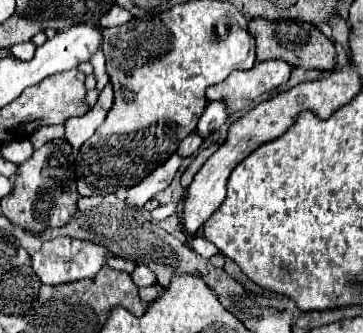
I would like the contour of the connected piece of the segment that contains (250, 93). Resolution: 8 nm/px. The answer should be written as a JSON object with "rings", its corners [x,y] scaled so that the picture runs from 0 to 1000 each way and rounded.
{"rings":[[[722,183],[683,213],[639,213],[612,249],[584,255],[567,285],[573,303],[617,303],[634,339],[683,321],[705,291],[782,255],[799,237],[804,201],[782,183]]]}

